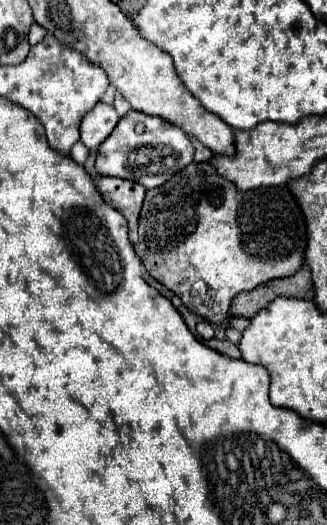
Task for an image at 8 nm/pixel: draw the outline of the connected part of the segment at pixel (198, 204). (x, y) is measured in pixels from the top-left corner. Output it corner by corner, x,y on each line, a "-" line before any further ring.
191,162
187,168
183,168
179,174
175,174
167,184
159,186
159,188
153,188
153,190
147,190
147,196
145,196
145,202
143,202
143,208
141,208
139,216
139,242
135,246
135,252
139,254
143,266
147,268
149,276
155,278
157,282
161,282
165,288
169,288
173,294
177,294
183,304
197,316
205,318
207,322
211,324
219,324
225,320
225,316
229,314
229,306
231,306
231,300
239,294
239,292
245,292
245,290
251,290
255,288
257,284
261,282
267,282
271,278
287,278
287,276
293,276
299,268
301,268
301,260
305,258
305,246
307,246
307,224
305,224
305,216
301,214
301,208
299,204
295,202
295,196
291,194
291,190
287,186
269,186
269,188
257,188
257,190
249,190
247,194
241,194
237,190
237,186
219,176
215,166
209,164
209,162

